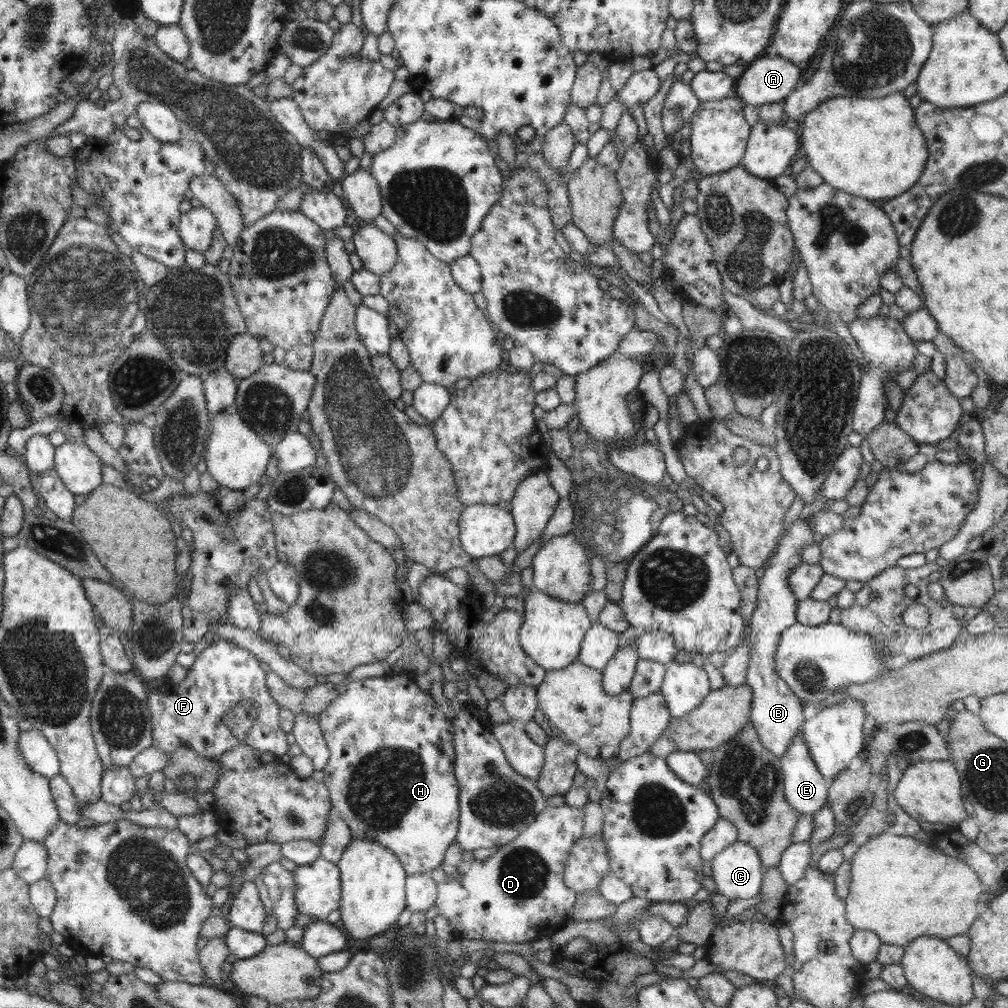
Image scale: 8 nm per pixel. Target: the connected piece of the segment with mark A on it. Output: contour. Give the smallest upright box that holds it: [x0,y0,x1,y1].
[734,56,801,106]

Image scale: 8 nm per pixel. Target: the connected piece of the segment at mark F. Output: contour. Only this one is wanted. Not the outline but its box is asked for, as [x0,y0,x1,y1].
[148,639,289,759]

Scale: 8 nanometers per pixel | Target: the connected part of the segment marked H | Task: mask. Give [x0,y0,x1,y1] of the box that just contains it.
[317,672,460,875]

